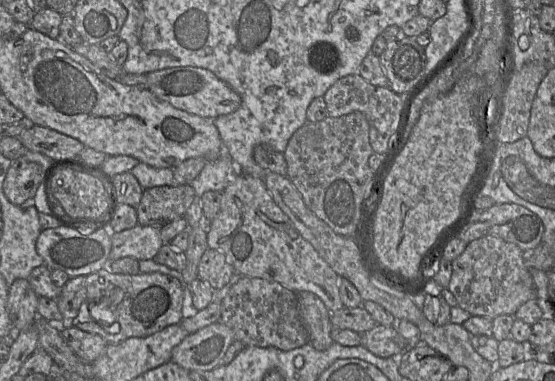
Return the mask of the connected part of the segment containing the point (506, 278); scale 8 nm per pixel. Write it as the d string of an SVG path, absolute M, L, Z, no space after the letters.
M487 234L473 240L451 264L452 275L447 288L458 306L471 316L495 318L499 315L515 315L522 304L537 300L532 275L524 262L524 252L500 237Z

